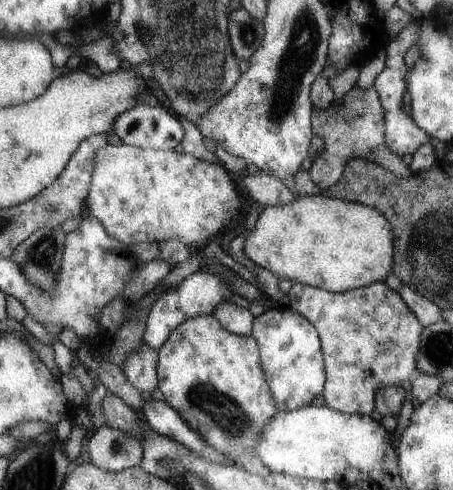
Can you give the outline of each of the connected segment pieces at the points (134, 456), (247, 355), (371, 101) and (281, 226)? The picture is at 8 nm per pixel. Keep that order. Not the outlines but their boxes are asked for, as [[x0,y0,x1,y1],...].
[[85,426,143,471],[158,315,279,463],[305,85,385,189],[243,194,394,293]]

